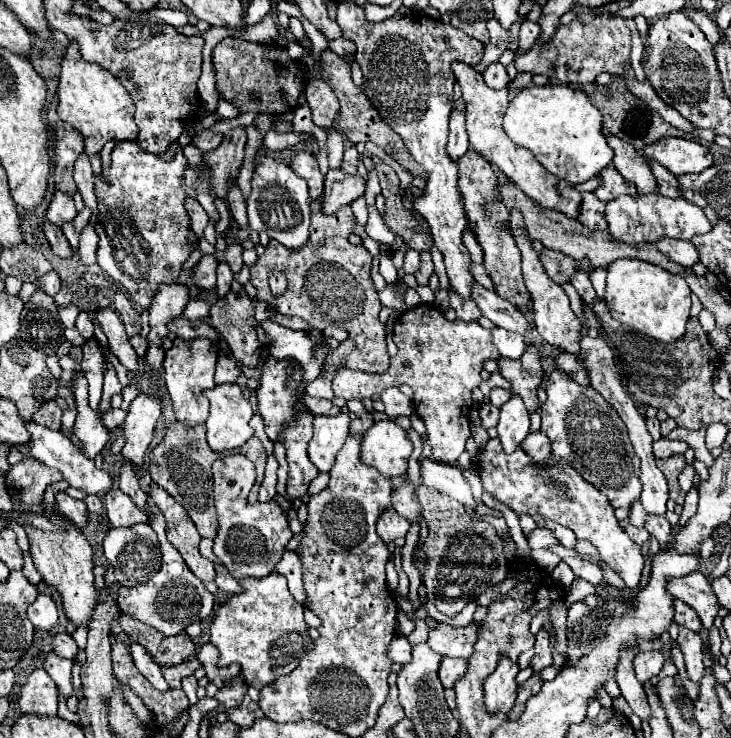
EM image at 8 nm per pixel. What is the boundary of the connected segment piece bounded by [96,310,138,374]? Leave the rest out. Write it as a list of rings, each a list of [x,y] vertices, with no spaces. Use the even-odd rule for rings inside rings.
[[[98,310],[96,316],[98,316],[98,322],[100,322],[100,328],[104,330],[104,334],[108,338],[108,346],[110,346],[112,354],[120,360],[120,364],[128,372],[136,374],[138,372],[138,356],[128,342],[128,334],[124,332],[124,324],[118,318],[118,312]]]

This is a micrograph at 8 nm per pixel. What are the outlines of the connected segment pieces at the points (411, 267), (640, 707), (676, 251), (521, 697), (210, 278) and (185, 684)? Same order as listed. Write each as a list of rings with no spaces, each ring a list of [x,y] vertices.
[[[408,250],[404,256],[404,270],[406,274],[416,274],[420,268],[420,254],[414,250]]]
[[[620,652],[620,660],[616,664],[616,680],[620,684],[622,696],[630,704],[632,712],[642,722],[648,722],[652,718],[652,710],[650,710],[648,696],[646,696],[646,690],[644,690],[642,682],[638,682],[638,678],[634,676],[634,670],[632,670],[634,656],[636,656],[634,652]]]
[[[660,238],[658,242],[654,242],[654,246],[666,254],[672,262],[680,264],[680,266],[694,266],[698,262],[698,254],[692,242],[688,240],[672,240],[672,238]]]
[[[530,676],[520,688],[518,688],[518,698],[516,698],[516,702],[518,704],[526,704],[526,700],[530,698],[530,696],[534,696],[538,690],[540,690],[540,686],[542,686],[542,680],[540,680],[540,676]]]
[[[204,254],[200,258],[200,262],[196,264],[194,272],[192,272],[194,286],[204,288],[204,290],[214,288],[214,284],[216,284],[216,266],[218,266],[218,260],[212,254]]]
[[[186,676],[186,678],[182,680],[182,690],[186,692],[186,696],[188,696],[188,700],[190,700],[192,704],[198,702],[198,698],[196,698],[196,688],[198,688],[198,684],[196,684],[196,678],[194,678],[194,676]]]

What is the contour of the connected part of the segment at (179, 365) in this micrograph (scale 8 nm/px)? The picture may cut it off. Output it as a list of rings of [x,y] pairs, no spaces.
[[[176,338],[172,348],[166,350],[164,380],[174,404],[174,414],[178,422],[184,422],[190,428],[204,424],[208,418],[208,398],[202,392],[214,386],[216,358],[218,358],[218,348],[212,346],[208,338],[196,338],[196,342],[184,342],[182,338]]]

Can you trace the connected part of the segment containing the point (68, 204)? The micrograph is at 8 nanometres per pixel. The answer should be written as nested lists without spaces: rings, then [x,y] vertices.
[[[56,190],[52,202],[50,202],[50,208],[48,208],[48,214],[46,218],[56,224],[56,226],[62,226],[70,220],[76,218],[76,208],[74,208],[74,200],[68,198],[68,194],[60,194],[60,190]]]

